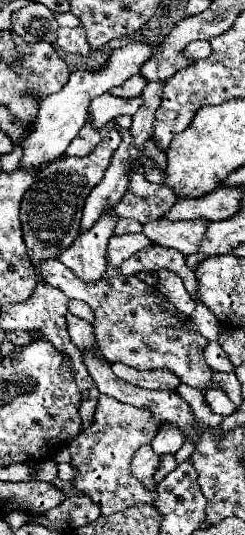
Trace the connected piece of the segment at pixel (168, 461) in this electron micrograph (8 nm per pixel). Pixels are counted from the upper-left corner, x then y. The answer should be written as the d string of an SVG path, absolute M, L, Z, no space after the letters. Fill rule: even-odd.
M167 454L167 456L161 456L161 460L159 460L159 468L155 470L155 476L153 476L153 480L155 482L161 482L171 470L175 470L177 468L177 460L175 460L175 454Z

